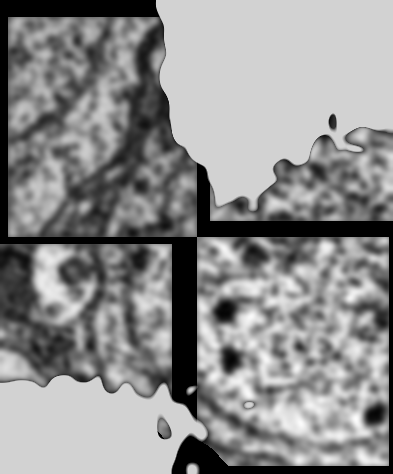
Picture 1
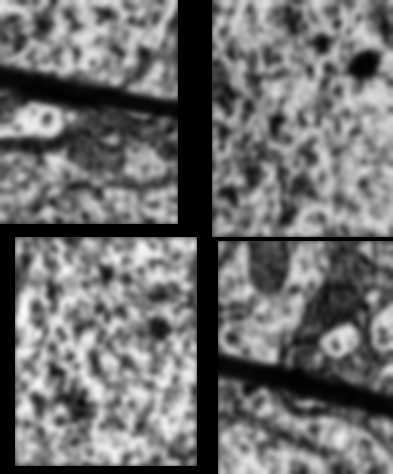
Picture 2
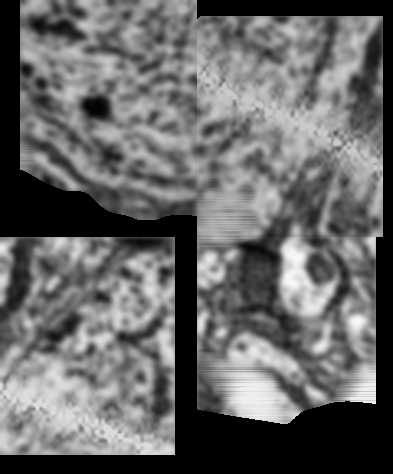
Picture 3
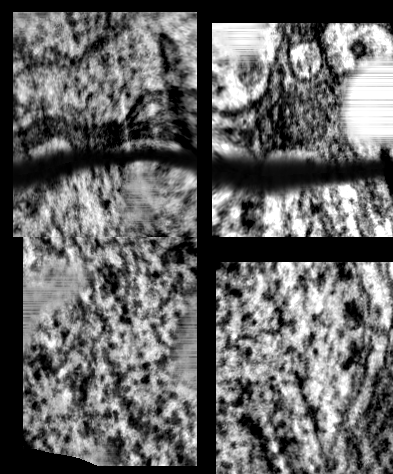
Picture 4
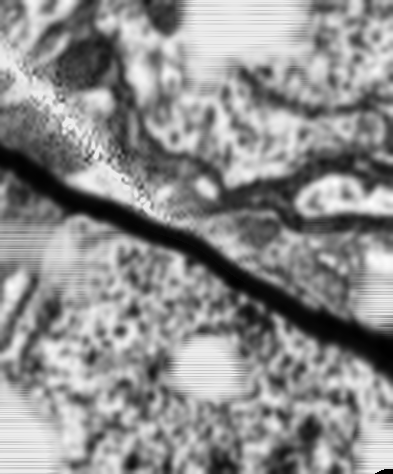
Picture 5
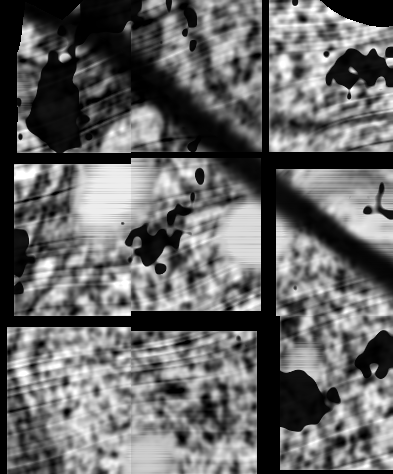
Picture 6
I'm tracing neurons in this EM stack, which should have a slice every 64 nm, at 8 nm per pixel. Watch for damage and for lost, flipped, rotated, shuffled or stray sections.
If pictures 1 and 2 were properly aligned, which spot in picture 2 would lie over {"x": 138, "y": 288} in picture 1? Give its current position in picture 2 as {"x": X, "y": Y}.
{"x": 295, "y": 451}

